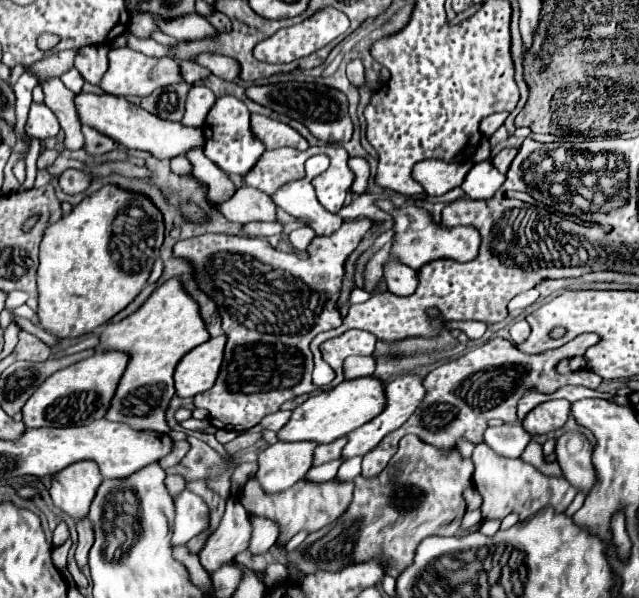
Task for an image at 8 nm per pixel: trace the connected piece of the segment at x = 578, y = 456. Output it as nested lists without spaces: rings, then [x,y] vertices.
[[[568,431],[558,437],[556,457],[562,467],[562,473],[584,495],[588,495],[598,485],[598,473],[592,465],[592,453],[592,443],[580,431]]]

